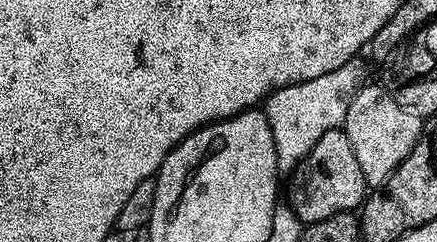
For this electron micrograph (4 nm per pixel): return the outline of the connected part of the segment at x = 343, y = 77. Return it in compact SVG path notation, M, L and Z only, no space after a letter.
M361 57L352 59L347 65L339 65L339 69L331 69L331 73L323 73L323 77L311 77L311 81L280 87L263 100L263 110L275 141L278 172L292 172L305 160L307 153L311 153L315 141L319 141L323 133L344 124L355 93L366 82L364 62L366 60Z

